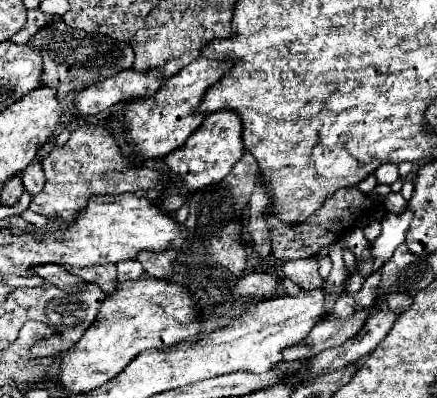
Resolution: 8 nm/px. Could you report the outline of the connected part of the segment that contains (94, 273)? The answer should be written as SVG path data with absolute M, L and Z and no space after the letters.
M88 265L88 267L70 267L68 273L74 273L76 277L96 283L104 293L112 293L116 281L116 267L114 265Z

